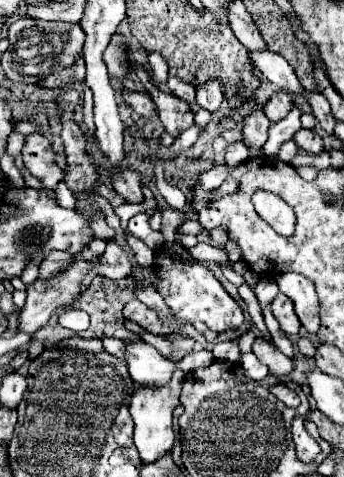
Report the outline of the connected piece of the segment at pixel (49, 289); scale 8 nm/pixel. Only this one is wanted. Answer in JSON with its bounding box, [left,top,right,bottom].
[18,257,100,335]

